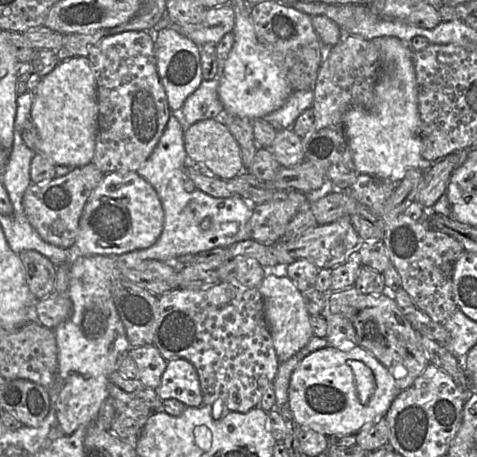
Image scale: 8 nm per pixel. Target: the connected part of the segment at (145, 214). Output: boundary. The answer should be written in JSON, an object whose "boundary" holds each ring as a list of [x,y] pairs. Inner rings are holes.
{"boundary":[[[137,172],[105,174],[90,195],[79,221],[75,243],[68,249],[65,264],[57,267],[55,291],[67,293],[70,267],[78,258],[90,255],[121,255],[152,246],[163,230],[164,211],[152,185]]]}

